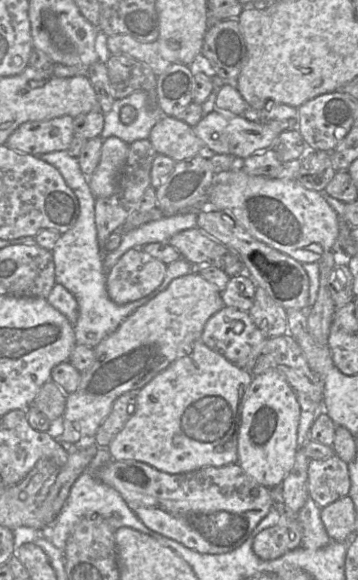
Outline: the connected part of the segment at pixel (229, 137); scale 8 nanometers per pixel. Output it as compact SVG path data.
M217 107L215 111L203 116L194 127L194 132L207 152L229 154L243 160L255 153L271 148L279 135L264 123L249 121L242 115L237 116Z

